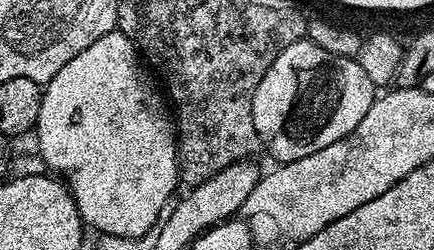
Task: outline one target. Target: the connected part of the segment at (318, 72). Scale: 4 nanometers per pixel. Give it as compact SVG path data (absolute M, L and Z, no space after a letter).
M303 38L292 42L292 46L285 48L276 58L276 62L272 62L272 66L268 66L268 74L264 74L264 78L260 78L260 86L256 86L256 94L252 98L252 118L261 147L267 148L275 156L275 161L299 160L308 154L316 154L316 150L324 150L324 146L332 146L332 142L336 142L347 136L352 130L356 130L356 126L360 126L360 118L364 118L364 114L368 114L374 99L376 99L376 86L368 78L368 74L364 74L357 59L328 54L328 50L320 50L320 46L313 44L309 38Z

